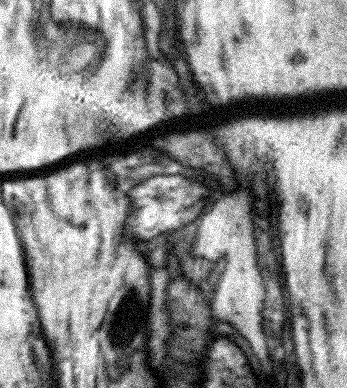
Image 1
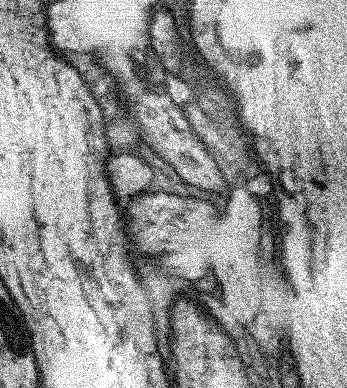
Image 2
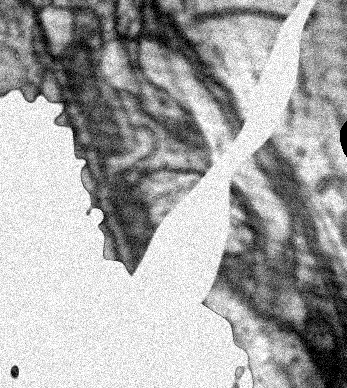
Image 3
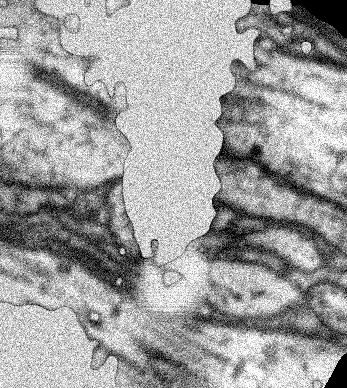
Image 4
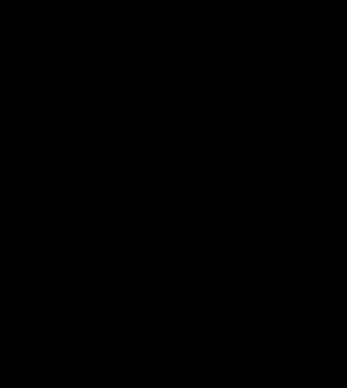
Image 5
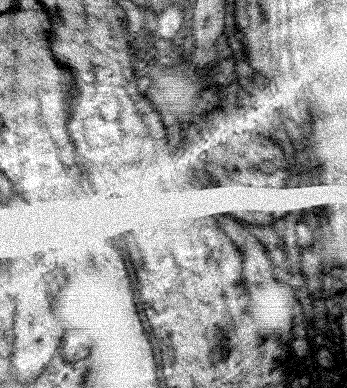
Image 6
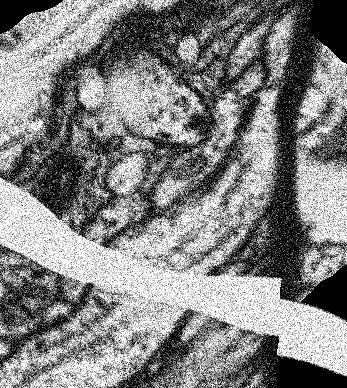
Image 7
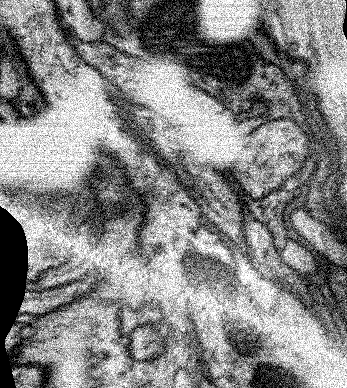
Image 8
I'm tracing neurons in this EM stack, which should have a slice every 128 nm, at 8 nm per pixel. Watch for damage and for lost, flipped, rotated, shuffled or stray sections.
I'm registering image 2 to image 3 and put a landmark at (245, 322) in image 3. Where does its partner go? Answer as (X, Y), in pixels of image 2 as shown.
(204, 305)

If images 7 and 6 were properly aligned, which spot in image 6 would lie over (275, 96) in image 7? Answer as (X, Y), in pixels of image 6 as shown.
(229, 292)

